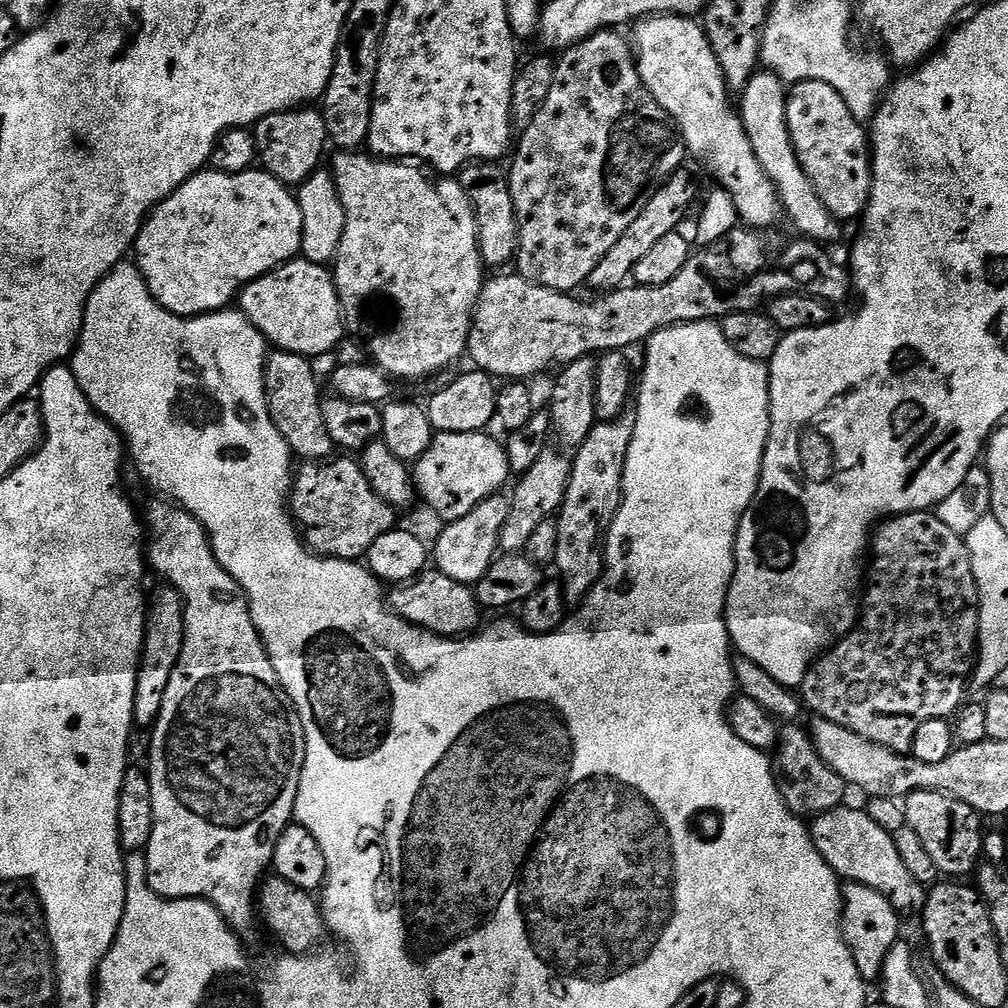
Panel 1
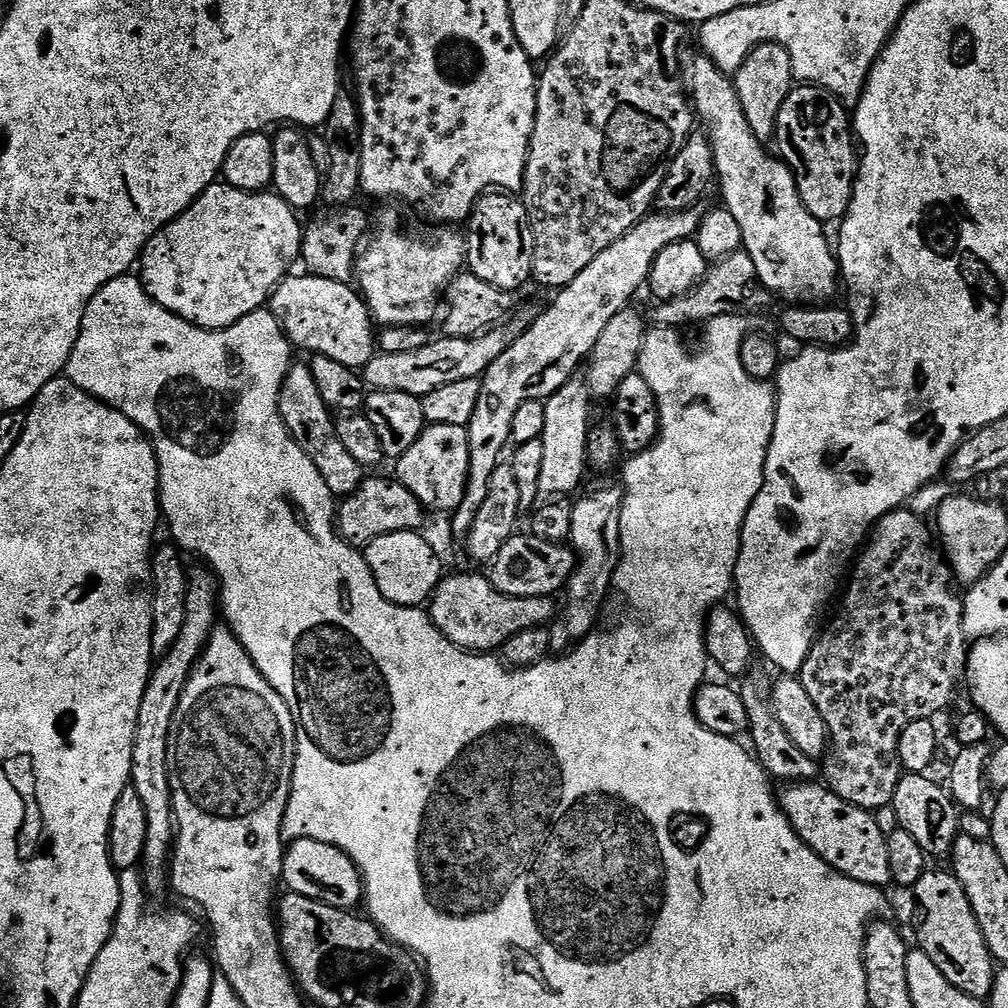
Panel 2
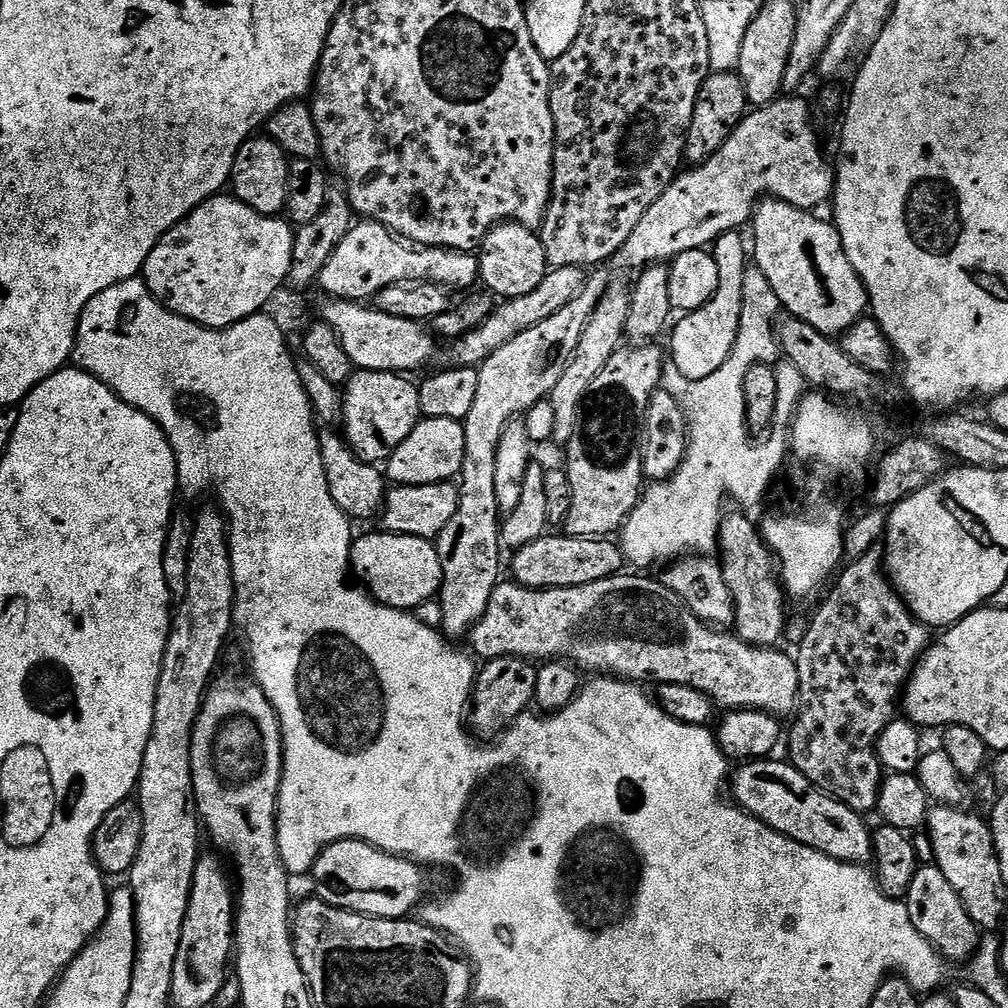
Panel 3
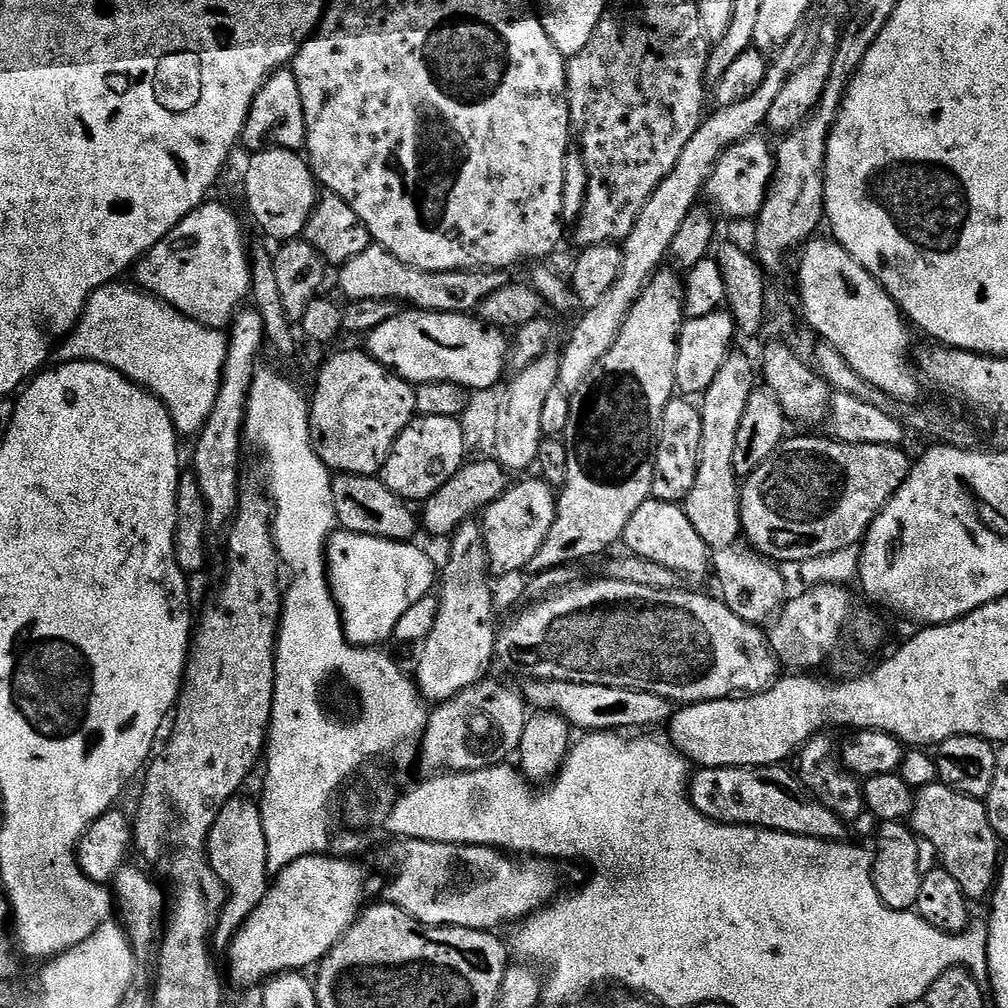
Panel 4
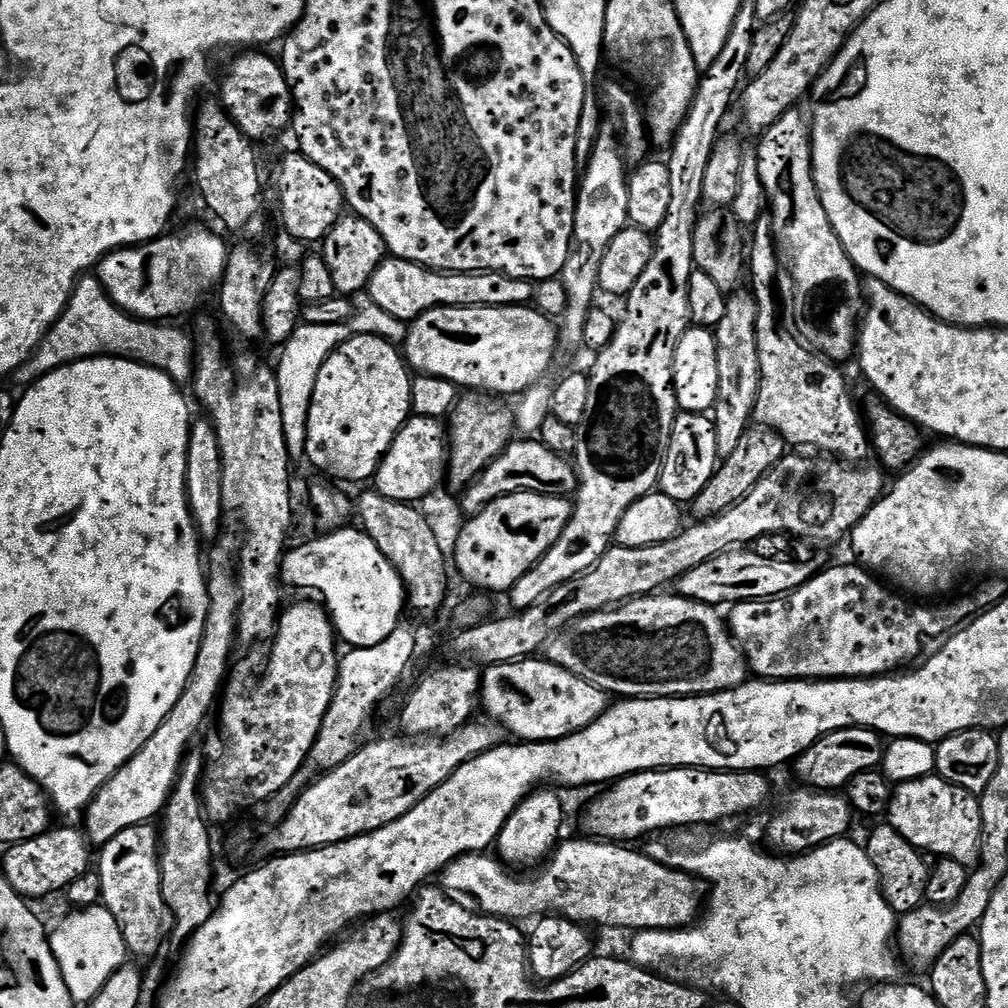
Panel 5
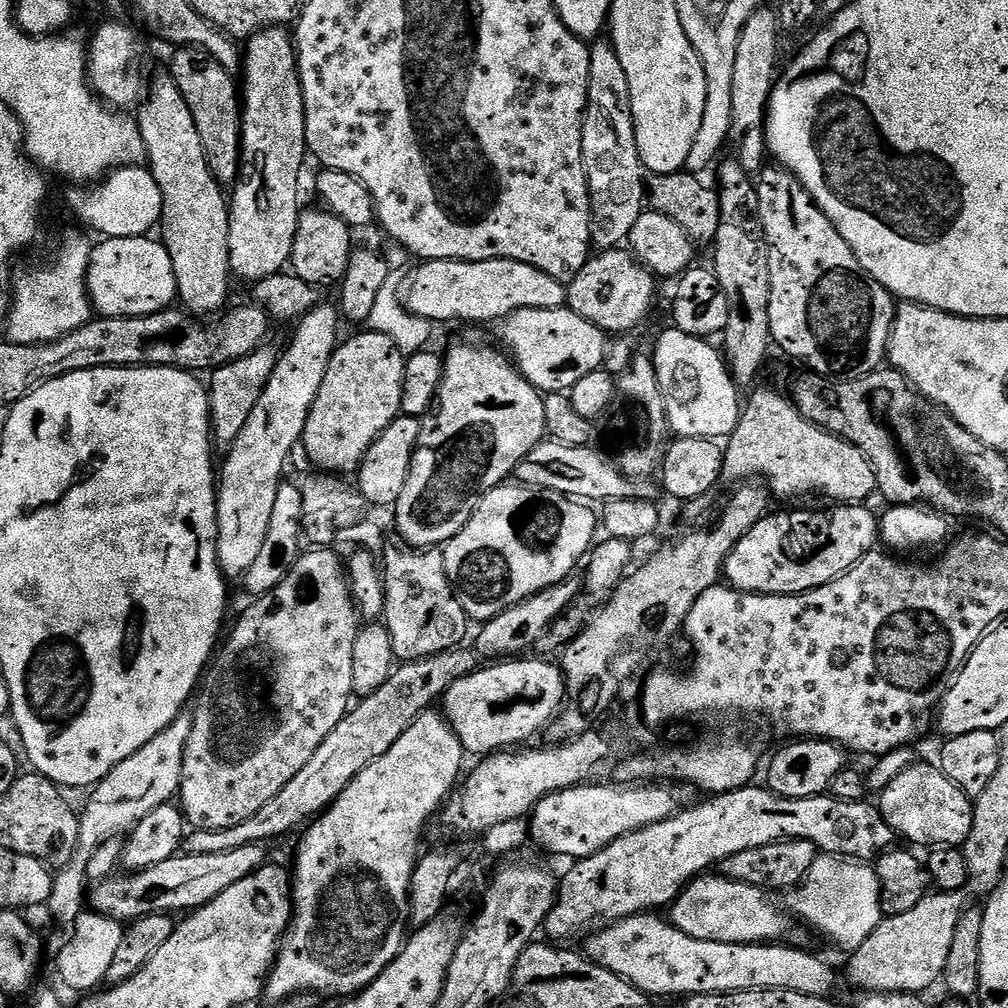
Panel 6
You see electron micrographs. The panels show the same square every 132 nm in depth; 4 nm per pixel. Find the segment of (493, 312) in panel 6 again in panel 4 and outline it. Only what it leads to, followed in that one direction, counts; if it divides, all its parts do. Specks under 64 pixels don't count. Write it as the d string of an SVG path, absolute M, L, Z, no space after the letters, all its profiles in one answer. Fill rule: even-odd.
M373 246L350 258L339 269L340 288L349 301L382 298L403 302L421 312L463 312L472 314L494 290L510 283L504 270L465 270L462 272L427 272L406 266L385 248ZM405 300L405 301L404 301ZM408 303L408 304L406 304Z

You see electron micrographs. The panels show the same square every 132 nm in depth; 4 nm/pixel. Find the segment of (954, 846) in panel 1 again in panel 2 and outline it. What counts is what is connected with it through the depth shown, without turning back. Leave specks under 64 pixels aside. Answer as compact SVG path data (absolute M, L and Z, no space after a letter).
M904 774L898 782L898 790L894 790L891 806L898 816L899 827L911 834L914 842L922 846L922 850L929 857L947 857L956 844L957 836L961 835L961 809L949 793L949 789L942 783L935 784L928 774Z

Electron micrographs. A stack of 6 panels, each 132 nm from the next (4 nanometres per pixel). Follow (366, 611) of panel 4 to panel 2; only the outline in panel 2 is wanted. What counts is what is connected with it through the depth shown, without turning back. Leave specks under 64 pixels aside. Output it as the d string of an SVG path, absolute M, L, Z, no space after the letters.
M419 531L382 534L374 538L363 549L364 560L378 582L378 590L390 602L407 608L419 608L431 601L432 593L446 575L440 565L440 556L432 549L432 544Z

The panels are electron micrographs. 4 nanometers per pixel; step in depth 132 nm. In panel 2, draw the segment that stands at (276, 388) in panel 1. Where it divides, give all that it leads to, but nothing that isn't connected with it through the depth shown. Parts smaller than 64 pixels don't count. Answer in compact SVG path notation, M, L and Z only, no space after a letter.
M296 362L289 368L280 391L280 416L286 422L292 436L304 446L304 453L311 458L314 466L318 466L318 474L326 478L326 486L330 486L333 496L343 498L360 488L360 483L366 479L366 469L354 462L353 456L346 451L346 446L342 446L342 438L338 438L338 430L334 423L334 413L326 406L326 402L322 402L322 394L318 394L318 385L314 382L314 374L307 363Z

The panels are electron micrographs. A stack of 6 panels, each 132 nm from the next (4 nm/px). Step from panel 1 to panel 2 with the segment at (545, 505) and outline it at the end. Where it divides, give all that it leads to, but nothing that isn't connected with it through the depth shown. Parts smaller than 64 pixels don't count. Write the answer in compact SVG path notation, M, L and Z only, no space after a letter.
M583 379L567 380L556 393L544 401L546 406L546 430L542 430L542 475L538 478L538 490L544 498L568 498L584 480L584 468L588 462L588 434L592 420L593 397Z

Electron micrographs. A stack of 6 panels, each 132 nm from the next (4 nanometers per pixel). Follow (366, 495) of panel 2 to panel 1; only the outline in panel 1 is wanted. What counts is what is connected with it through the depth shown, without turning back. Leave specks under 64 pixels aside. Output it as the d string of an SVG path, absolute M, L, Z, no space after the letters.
M344 458L348 460L329 459L327 462L304 462L295 469L294 479L292 481L292 494L290 497L290 511L302 533L302 539L313 552L322 556L333 556L335 560L354 560L359 561L361 558L367 557L370 546L374 546L374 542L378 542L378 538L382 534L393 531L397 527L396 516L397 509L391 508L386 502L382 502L382 498L378 498L378 494L374 494L374 490L370 486L370 482L366 482L366 474L359 468L357 461L352 458Z

